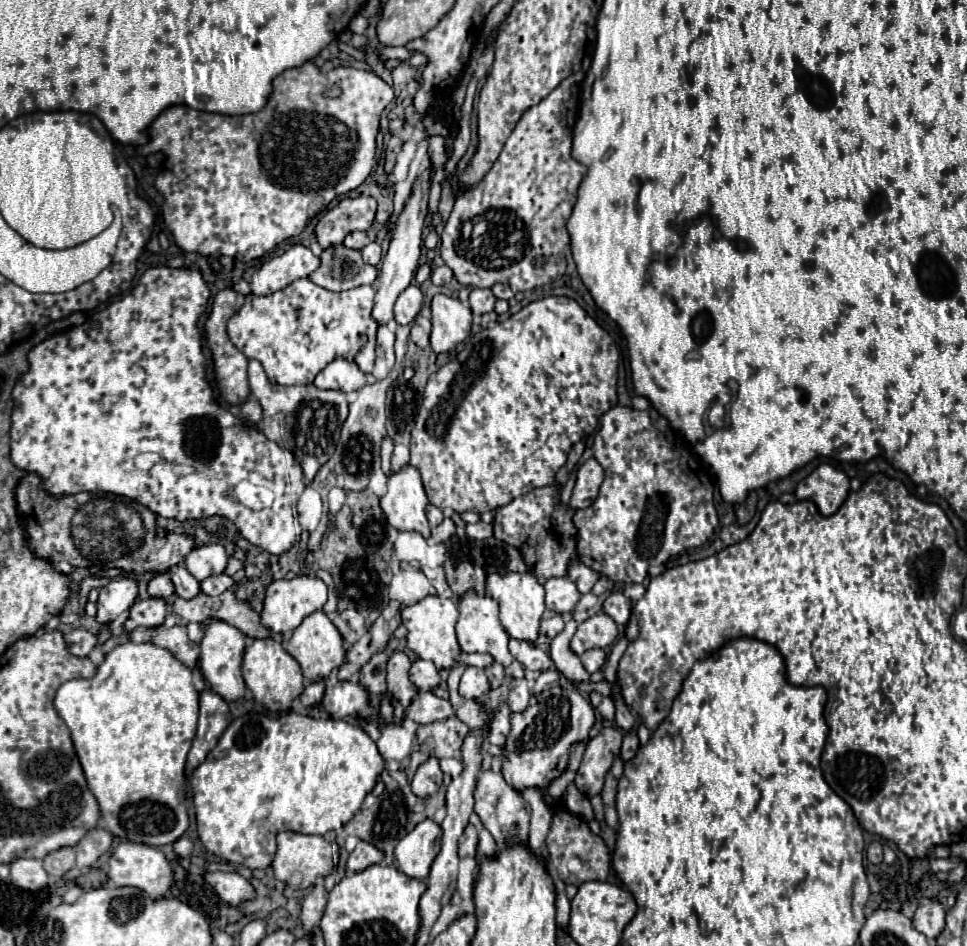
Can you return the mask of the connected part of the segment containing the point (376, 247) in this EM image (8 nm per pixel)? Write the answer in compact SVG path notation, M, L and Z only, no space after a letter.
M370 242L370 244L362 250L362 256L364 256L364 262L366 262L366 264L376 266L376 264L380 262L380 258L382 258L382 248L380 248L380 244Z

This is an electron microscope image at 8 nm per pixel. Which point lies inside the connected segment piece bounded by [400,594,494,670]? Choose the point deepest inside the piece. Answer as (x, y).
(430, 623)

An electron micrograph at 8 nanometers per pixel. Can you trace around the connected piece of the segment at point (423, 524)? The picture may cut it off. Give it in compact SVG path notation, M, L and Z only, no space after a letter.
M404 466L388 478L388 492L380 500L380 506L388 522L396 530L418 532L430 538L430 524L426 518L426 492L416 468Z

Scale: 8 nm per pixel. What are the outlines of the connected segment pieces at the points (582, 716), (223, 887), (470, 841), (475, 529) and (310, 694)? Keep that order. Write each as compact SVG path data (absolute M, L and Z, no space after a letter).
M560 686L560 690L544 690L532 696L524 712L510 712L510 732L502 748L504 780L518 792L526 788L546 788L566 770L570 746L588 740L594 722L594 708L572 688Z
M208 872L206 882L212 884L212 888L218 892L218 896L228 902L230 906L238 906L242 902L254 900L256 890L254 886L240 874L230 872Z
M468 824L464 828L464 834L460 836L460 842L458 842L458 856L464 858L464 856L474 856L476 852L476 844L478 844L478 832L472 824Z
M476 522L476 524L468 524L466 526L466 534L474 540L484 540L484 538L490 538L492 536L492 524L486 524L486 522Z
M316 682L316 684L308 684L300 696L300 702L304 706L314 706L322 700L324 696L324 682Z

